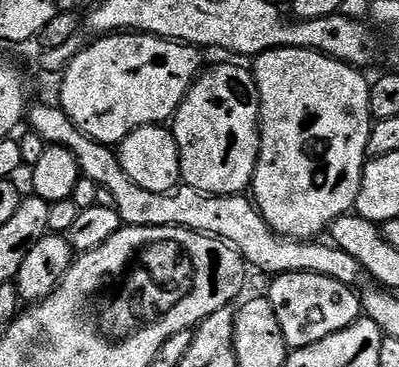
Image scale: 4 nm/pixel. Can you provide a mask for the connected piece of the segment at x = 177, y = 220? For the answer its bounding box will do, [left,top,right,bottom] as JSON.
[27,103,363,287]

